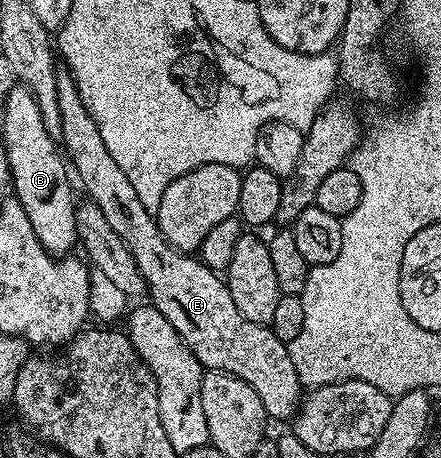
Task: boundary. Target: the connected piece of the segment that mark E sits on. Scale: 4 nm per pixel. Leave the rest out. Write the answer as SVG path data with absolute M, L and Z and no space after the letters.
M59 71L56 78L56 102L60 102L60 124L62 135L61 145L68 155L72 165L73 175L82 183L82 188L87 192L89 203L100 206L100 214L120 238L124 238L124 246L132 250L132 258L136 258L136 266L140 266L140 274L146 283L149 303L154 305L174 329L176 334L192 350L192 354L201 362L203 369L212 372L227 372L252 386L256 394L260 394L260 402L264 402L266 415L271 421L293 421L304 399L304 389L300 378L296 374L296 366L292 366L292 358L288 345L280 342L276 334L269 326L248 322L240 310L236 310L236 302L232 302L232 294L228 290L225 279L219 273L214 272L207 264L202 263L197 255L182 252L172 247L161 233L160 226L155 220L155 213L150 212L140 202L136 195L132 182L128 182L128 174L116 166L112 154L108 154L108 146L104 146L104 138L100 138L100 130L90 114L88 108L80 98L80 90L76 90L76 82L70 77L69 71Z

